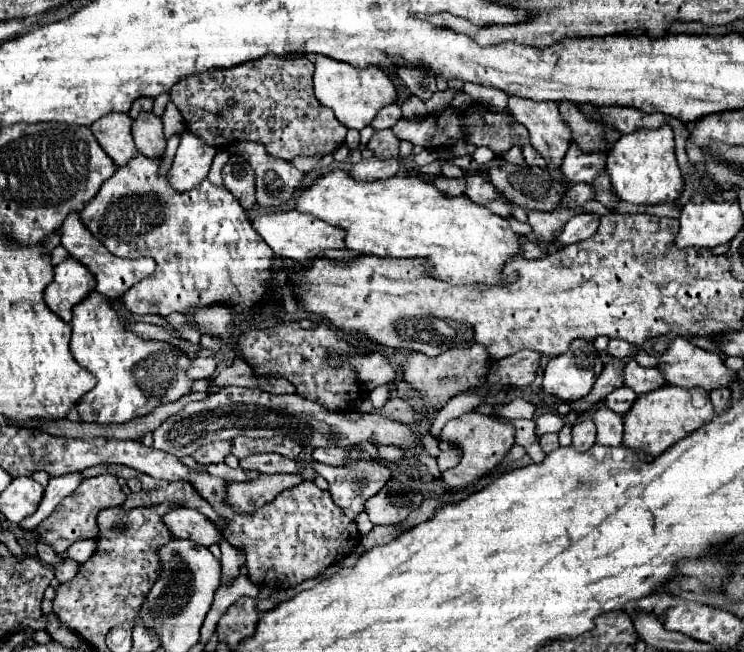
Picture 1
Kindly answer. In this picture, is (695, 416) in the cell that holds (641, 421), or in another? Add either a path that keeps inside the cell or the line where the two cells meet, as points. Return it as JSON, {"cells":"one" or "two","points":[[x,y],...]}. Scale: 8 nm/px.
{"cells":"one","points":[[643,418]]}

